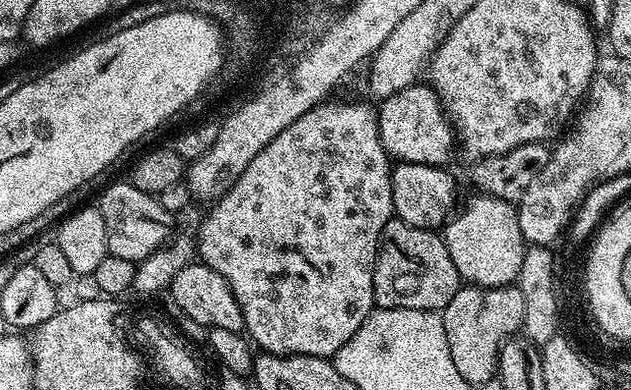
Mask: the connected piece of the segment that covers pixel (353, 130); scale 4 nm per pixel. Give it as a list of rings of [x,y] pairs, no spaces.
[[[324,102],[318,104],[313,110],[301,114],[301,118],[297,118],[297,122],[293,122],[293,126],[281,130],[281,134],[277,134],[277,138],[273,138],[273,142],[269,142],[269,146],[265,146],[265,150],[261,150],[261,154],[257,154],[257,158],[253,158],[253,162],[249,162],[249,166],[245,166],[241,178],[237,178],[237,182],[231,189],[208,207],[211,209],[208,210],[207,217],[204,218],[203,225],[199,228],[199,236],[197,235],[198,259],[202,261],[202,263],[209,265],[213,270],[217,270],[217,274],[221,274],[221,278],[225,278],[225,282],[229,282],[229,286],[233,290],[233,298],[237,298],[237,306],[241,306],[243,326],[251,344],[254,345],[256,349],[272,352],[278,356],[321,356],[324,358],[333,358],[339,353],[341,346],[345,346],[345,342],[349,342],[349,338],[353,338],[353,334],[357,334],[357,330],[363,325],[365,318],[370,316],[375,308],[375,295],[373,294],[375,254],[379,251],[379,240],[383,237],[385,226],[393,219],[395,210],[393,206],[393,194],[391,193],[391,169],[393,164],[386,150],[383,148],[383,143],[379,141],[379,117],[374,107],[370,108],[367,104],[331,103],[332,102]]]

